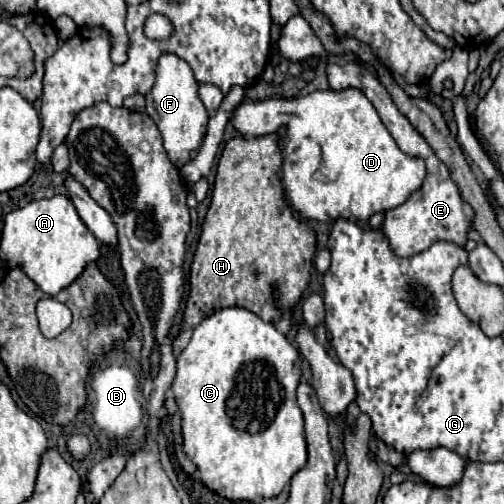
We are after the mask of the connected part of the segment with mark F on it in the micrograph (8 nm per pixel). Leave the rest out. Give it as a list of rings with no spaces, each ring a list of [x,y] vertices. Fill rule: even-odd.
[[[162,55],[158,59],[156,83],[154,83],[152,91],[146,95],[146,111],[156,121],[158,129],[162,133],[164,149],[166,149],[170,161],[178,169],[182,169],[200,149],[200,143],[206,135],[206,125],[208,125],[208,113],[204,109],[202,101],[198,99],[198,83],[186,61],[178,59],[176,55]]]

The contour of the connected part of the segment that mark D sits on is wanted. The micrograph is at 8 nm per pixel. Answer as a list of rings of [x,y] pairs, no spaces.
[[[348,87],[342,91],[314,91],[292,101],[284,101],[284,98],[271,98],[256,103],[242,101],[232,109],[230,123],[240,135],[255,137],[286,127],[282,183],[292,207],[304,219],[336,221],[338,217],[344,217],[354,221],[368,220],[378,211],[388,211],[402,205],[408,195],[422,185],[426,175],[424,161],[400,151],[400,147],[380,121],[376,109],[360,89]]]

